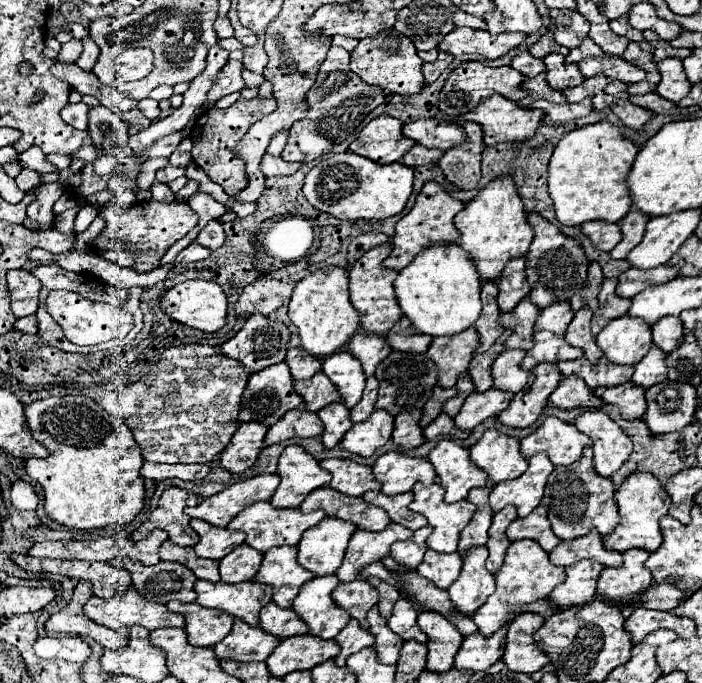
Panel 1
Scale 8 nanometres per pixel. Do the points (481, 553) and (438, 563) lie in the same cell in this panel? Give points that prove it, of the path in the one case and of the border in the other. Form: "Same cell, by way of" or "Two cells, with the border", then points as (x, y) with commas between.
Two cells, with the border (447, 591), (451, 587), (451, 584), (455, 583), (455, 580), (459, 577), (459, 574), (461, 574), (463, 557)

